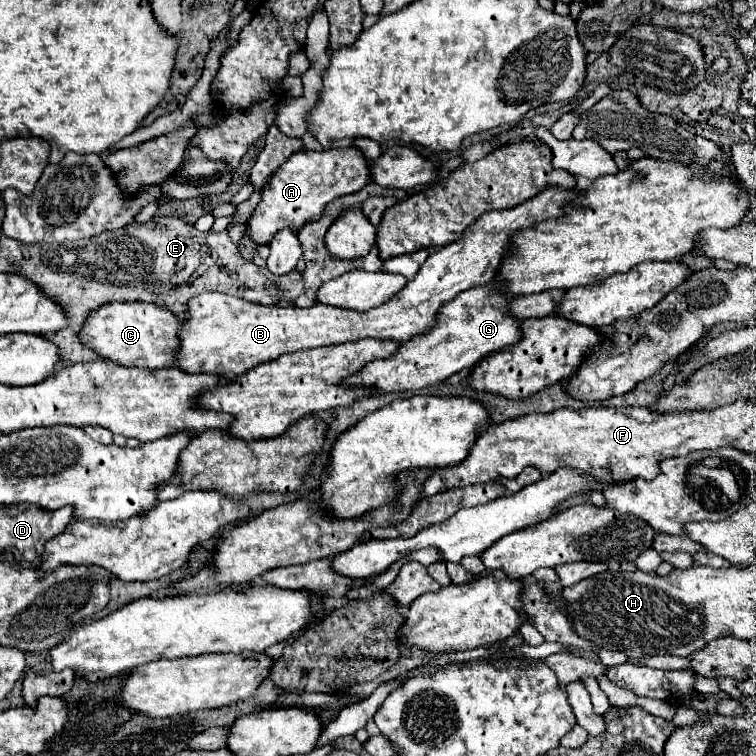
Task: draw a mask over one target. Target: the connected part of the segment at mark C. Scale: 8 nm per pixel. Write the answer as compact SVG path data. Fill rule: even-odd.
M110 302L102 306L82 328L82 342L100 356L126 366L138 368L172 368L180 350L178 332L184 326L174 312L148 302Z

